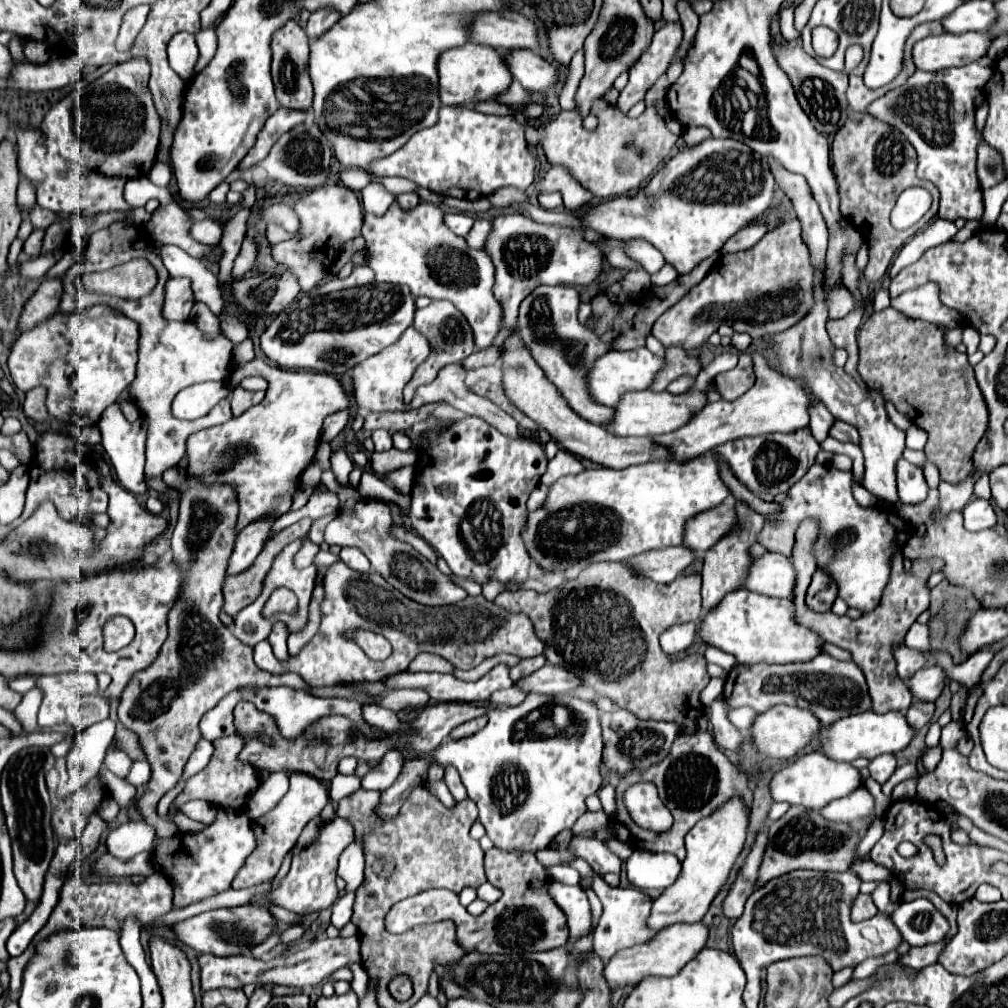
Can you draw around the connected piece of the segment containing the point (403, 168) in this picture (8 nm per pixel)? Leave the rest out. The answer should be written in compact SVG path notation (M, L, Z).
M443 107L439 113L439 121L435 127L417 131L399 151L389 157L383 157L371 165L375 175L395 175L415 181L419 187L431 189L443 197L457 199L479 199L495 193L497 189L511 185L525 191L535 179L537 161L529 151L529 143L525 139L525 127L515 119L515 115L483 115L469 107Z

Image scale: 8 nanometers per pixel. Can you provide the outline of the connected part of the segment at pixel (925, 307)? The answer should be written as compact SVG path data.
M927 283L907 293L901 293L899 297L891 301L891 305L909 317L915 317L927 323L935 323L935 325L945 325L949 329L959 327L961 323L959 313L945 307L939 301L939 285L935 283Z

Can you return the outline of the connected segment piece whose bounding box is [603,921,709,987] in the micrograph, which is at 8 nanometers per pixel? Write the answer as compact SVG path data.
M703 921L669 925L669 929L663 929L653 941L619 951L603 969L607 985L609 987L621 985L621 983L637 985L643 977L649 977L649 975L663 975L663 977L677 975L693 957L697 957L707 947L707 939L709 939L709 927Z

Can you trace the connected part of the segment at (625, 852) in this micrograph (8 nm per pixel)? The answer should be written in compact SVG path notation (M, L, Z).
M612 838L604 842L622 861L627 860L633 853L633 848L630 848L630 846L619 841L617 838Z

